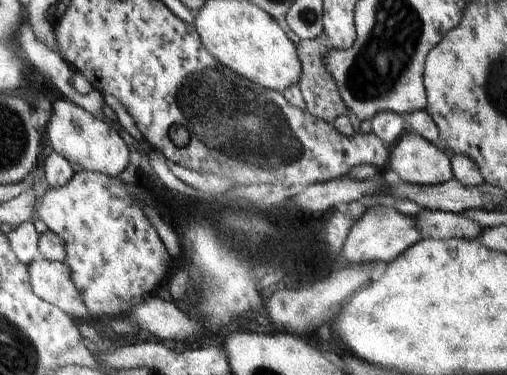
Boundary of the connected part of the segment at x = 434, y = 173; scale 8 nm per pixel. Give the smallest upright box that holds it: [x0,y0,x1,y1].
[390,133,455,185]

